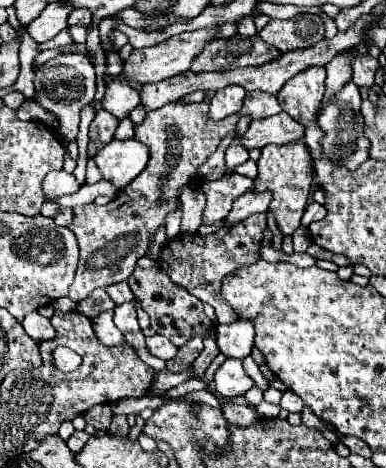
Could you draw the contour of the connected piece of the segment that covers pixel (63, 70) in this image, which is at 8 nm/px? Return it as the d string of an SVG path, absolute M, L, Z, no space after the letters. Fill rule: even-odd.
M66 53L62 57L52 59L50 63L42 65L36 71L34 85L36 85L36 101L60 119L62 135L68 141L74 141L78 135L78 127L80 127L80 111L96 95L96 75L88 57L80 53Z

